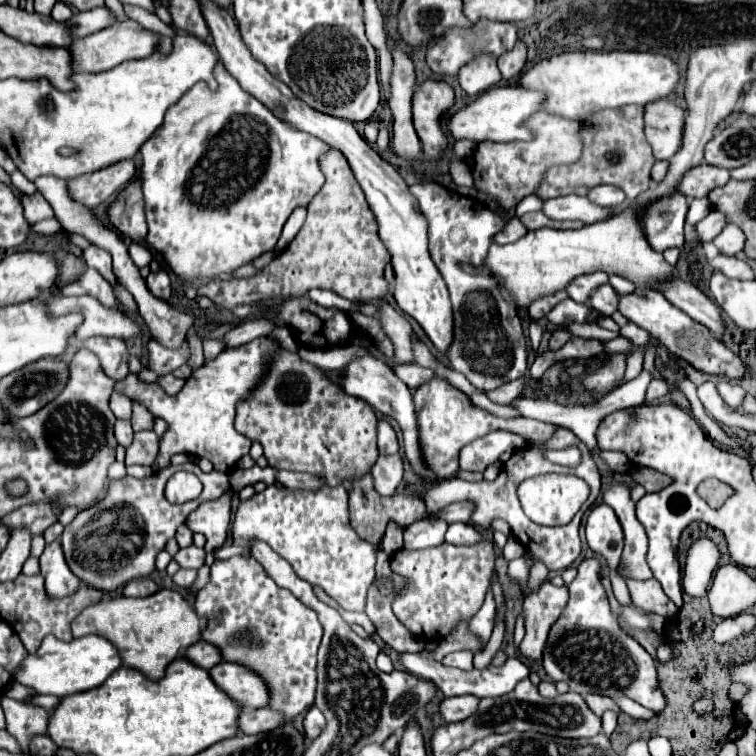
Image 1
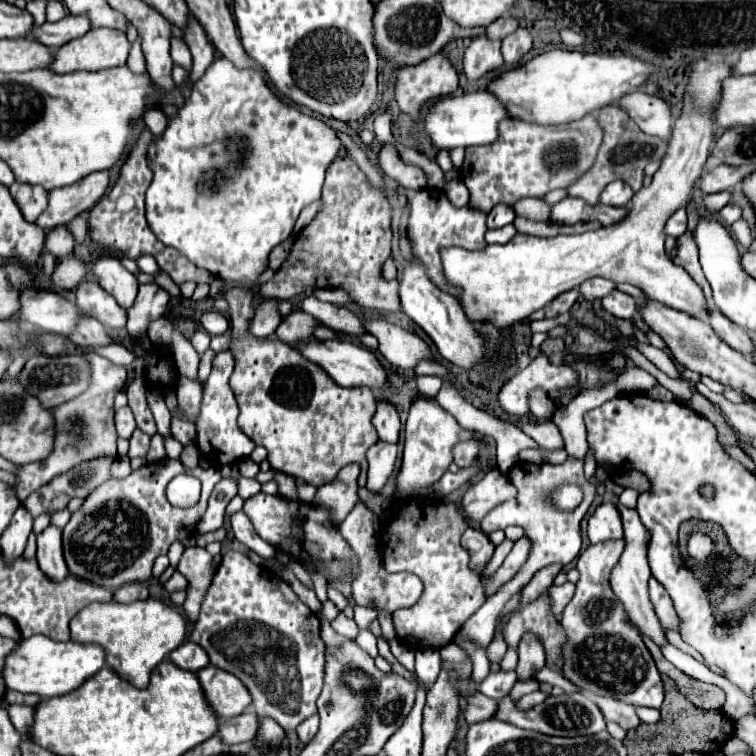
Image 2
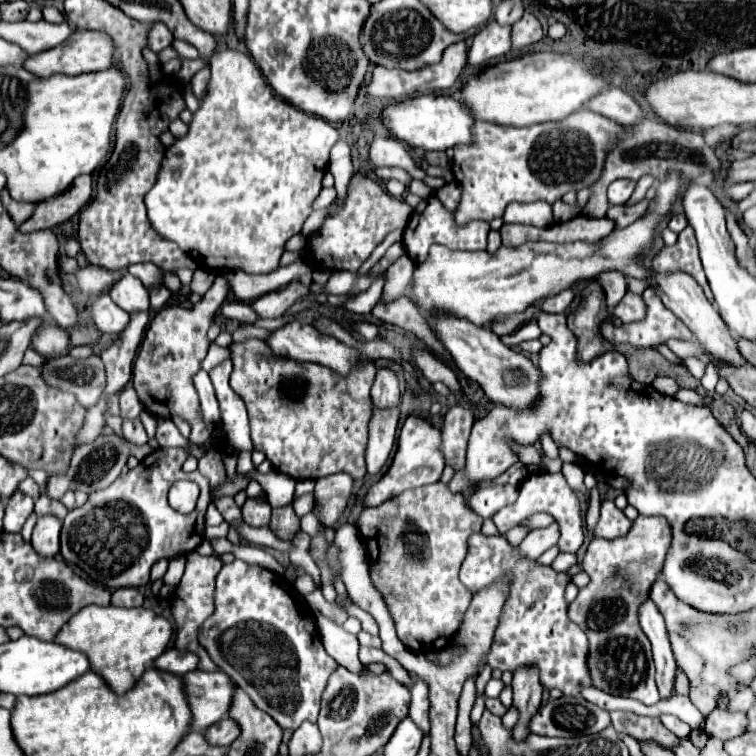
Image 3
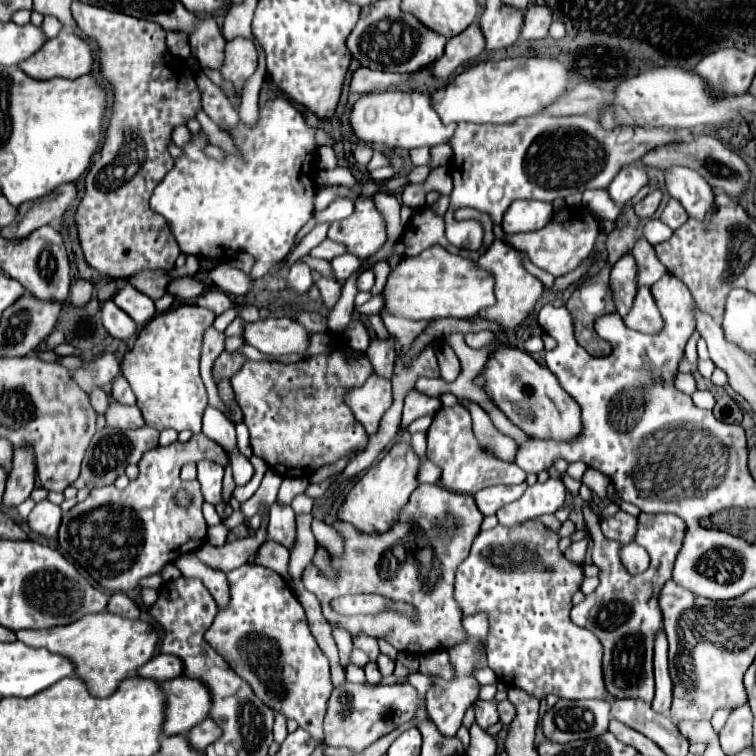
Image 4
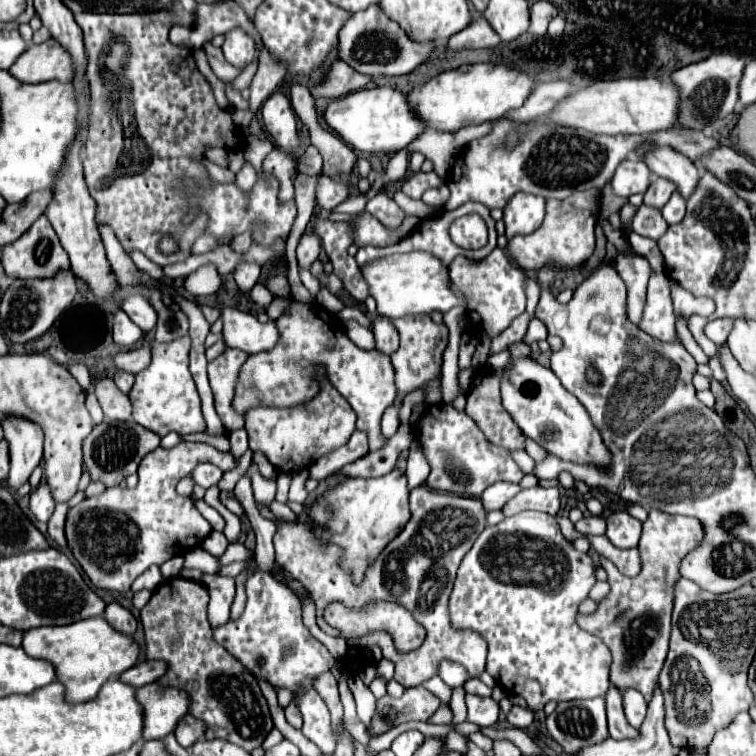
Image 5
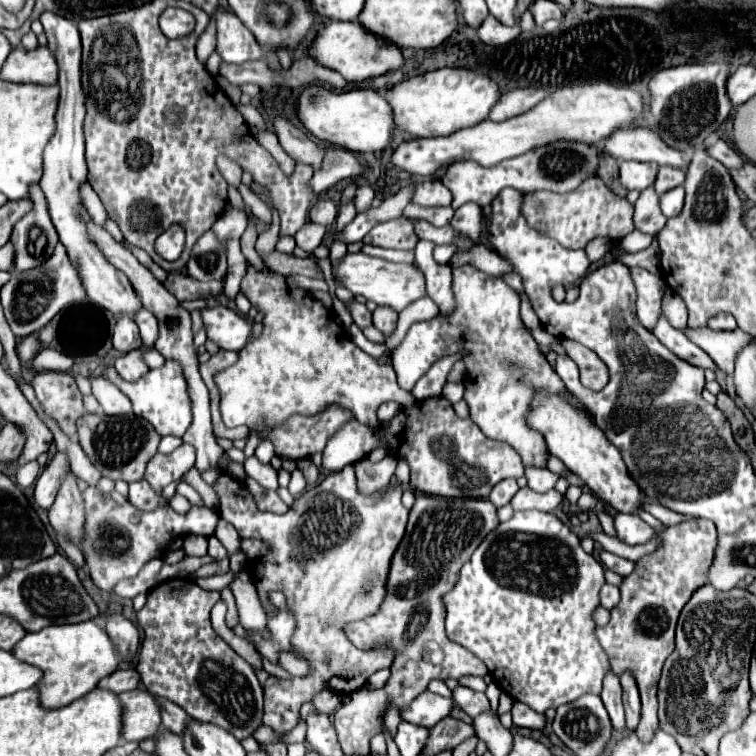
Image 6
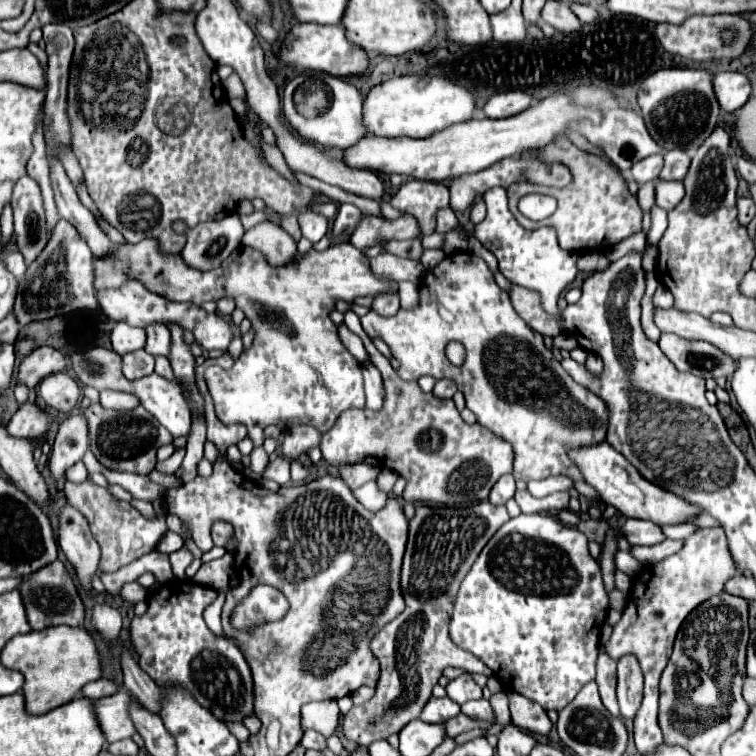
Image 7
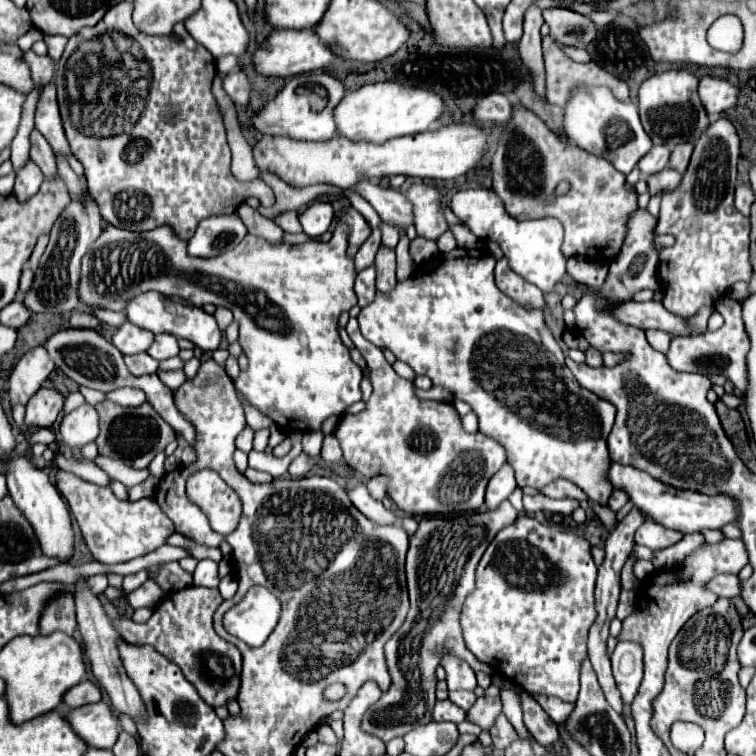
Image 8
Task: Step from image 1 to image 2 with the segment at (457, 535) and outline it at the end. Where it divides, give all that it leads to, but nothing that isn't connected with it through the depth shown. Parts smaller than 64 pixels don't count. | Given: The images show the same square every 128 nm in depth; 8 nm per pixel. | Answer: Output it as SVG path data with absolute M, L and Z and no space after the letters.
M470 526L462 532L460 542L472 554L472 566L478 568L478 572L482 572L484 564L492 558L492 552L494 552L494 544L490 542L490 538L482 530L476 530Z

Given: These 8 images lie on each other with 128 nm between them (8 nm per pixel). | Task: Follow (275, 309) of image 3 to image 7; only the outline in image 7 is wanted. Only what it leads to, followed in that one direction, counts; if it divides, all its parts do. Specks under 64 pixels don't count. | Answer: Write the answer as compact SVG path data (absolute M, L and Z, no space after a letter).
M304 210L300 216L298 216L298 222L300 222L300 230L302 230L302 236L308 238L312 244L318 242L326 232L328 232L328 220L320 214L314 214L310 210Z

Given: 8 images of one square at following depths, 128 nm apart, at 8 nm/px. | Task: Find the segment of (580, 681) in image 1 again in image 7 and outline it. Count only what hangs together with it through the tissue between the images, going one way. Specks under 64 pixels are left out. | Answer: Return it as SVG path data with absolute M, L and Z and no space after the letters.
M698 528L684 540L684 546L654 566L646 566L634 580L628 594L628 606L614 624L612 636L602 644L608 656L632 654L644 672L644 700L634 718L634 742L640 754L654 750L662 742L658 726L658 682L672 654L672 644L684 618L706 598L724 590L726 580L736 574L722 528Z

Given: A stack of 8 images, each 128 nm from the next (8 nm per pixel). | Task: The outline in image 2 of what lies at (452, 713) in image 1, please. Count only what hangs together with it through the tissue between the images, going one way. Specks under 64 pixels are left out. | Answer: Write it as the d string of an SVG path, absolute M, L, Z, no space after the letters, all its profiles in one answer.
M482 694L464 696L462 716L468 724L476 724L476 722L482 722L482 720L488 720L490 714L494 714L494 706L496 706L496 700L490 700Z

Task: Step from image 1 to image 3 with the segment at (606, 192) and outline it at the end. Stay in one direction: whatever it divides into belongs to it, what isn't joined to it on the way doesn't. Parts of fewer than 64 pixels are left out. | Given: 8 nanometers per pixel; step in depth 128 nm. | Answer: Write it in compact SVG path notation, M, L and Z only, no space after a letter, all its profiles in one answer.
M616 180L608 186L608 200L610 204L626 204L628 198L632 196L634 192L634 186L636 182L630 182L630 180Z

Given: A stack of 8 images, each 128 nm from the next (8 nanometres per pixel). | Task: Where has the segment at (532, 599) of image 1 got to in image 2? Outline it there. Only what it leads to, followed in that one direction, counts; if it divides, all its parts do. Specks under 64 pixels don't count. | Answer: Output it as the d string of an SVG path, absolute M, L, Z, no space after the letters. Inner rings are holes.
M566 582L562 586L550 586L548 590L548 598L550 598L550 614L552 616L560 616L566 608L566 604L572 600L574 596L574 584ZM526 632L524 638L518 644L518 678L528 680L536 670L540 670L546 664L546 652L542 646L542 640L534 632Z

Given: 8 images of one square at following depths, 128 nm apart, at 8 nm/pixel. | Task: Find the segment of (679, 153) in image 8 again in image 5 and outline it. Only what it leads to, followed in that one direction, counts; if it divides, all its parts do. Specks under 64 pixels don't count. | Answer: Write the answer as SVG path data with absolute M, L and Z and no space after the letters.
M656 178L656 180L648 186L648 190L646 190L646 194L644 194L644 204L660 210L660 208L664 208L664 204L668 202L668 198L672 196L674 190L676 190L676 186L674 186L672 182L666 182L664 178Z

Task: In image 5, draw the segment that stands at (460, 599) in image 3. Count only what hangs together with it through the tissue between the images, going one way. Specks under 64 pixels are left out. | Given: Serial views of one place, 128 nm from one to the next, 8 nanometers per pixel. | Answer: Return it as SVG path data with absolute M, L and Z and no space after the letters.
M418 486L418 488L410 490L410 512L412 512L412 516L410 516L408 524L404 526L404 530L378 554L376 560L370 562L362 582L356 582L352 578L352 574L342 570L342 552L344 550L340 550L332 542L324 542L322 538L318 538L316 530L308 522L298 522L298 524L280 522L278 524L278 530L274 534L276 560L306 588L306 592L314 600L314 604L316 604L316 622L318 622L320 630L338 630L338 628L332 628L324 620L324 608L326 608L326 604L330 604L334 600L344 602L352 608L358 608L368 600L394 600L394 602L404 604L406 608L410 608L414 618L426 628L426 640L422 642L420 648L416 648L412 652L406 652L406 654L398 652L394 646L384 650L384 658L390 658L396 664L396 680L404 688L418 686L424 680L432 678L442 660L460 662L462 666L466 666L470 676L478 676L480 672L484 672L484 666L486 666L486 652L488 652L486 640L474 630L454 630L454 626L450 622L450 614L448 614L448 598L450 598L452 584L454 584L454 578L456 578L456 570L458 570L462 558L466 556L466 552L470 550L470 546L474 544L478 534L486 528L486 510L484 510L480 498L446 494L446 492L430 490L426 486Z

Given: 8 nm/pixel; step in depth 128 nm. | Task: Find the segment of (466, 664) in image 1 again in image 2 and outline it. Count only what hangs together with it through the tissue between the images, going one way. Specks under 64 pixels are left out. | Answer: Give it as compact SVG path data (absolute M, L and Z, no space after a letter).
M450 642L450 644L444 646L444 648L440 648L440 656L442 656L444 662L450 662L450 664L462 664L462 660L466 658L464 650L458 648L454 642Z

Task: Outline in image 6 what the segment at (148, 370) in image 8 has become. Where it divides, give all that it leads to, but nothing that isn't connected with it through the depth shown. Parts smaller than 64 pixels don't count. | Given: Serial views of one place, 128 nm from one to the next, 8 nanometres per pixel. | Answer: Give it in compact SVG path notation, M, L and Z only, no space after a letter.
M132 350L122 354L120 358L116 358L114 368L120 374L120 378L126 382L136 382L142 374L148 372L148 368L142 362L142 350Z

